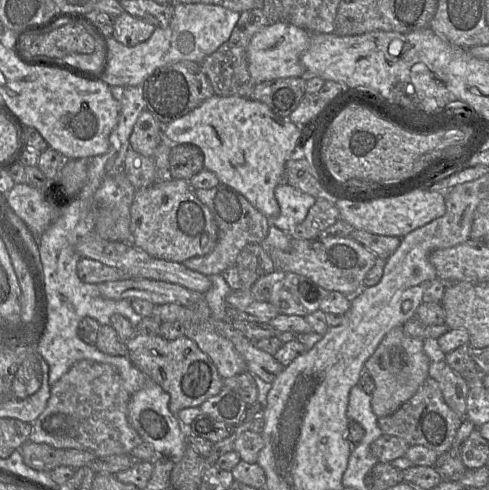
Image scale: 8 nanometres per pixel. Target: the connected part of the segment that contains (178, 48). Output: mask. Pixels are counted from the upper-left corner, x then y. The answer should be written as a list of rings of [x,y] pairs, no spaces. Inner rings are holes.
[[[172,3],[174,13],[169,25],[156,27],[151,36],[135,45],[125,46],[113,37],[107,38],[108,66],[102,80],[109,86],[137,86],[157,69],[179,61],[198,64],[226,42],[235,27],[240,13],[215,4]]]

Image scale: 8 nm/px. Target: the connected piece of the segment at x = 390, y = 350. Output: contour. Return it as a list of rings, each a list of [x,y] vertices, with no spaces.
[[[395,327],[382,339],[364,369],[370,374],[375,389],[371,407],[378,418],[390,416],[411,399],[429,377],[429,358],[423,349],[423,340],[405,335],[402,327]]]

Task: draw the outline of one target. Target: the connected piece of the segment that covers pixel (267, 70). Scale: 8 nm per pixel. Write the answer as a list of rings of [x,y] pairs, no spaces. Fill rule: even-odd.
[[[288,20],[269,23],[253,35],[247,47],[248,71],[257,84],[263,81],[302,76],[307,78],[301,63],[302,54],[308,49],[311,33]]]

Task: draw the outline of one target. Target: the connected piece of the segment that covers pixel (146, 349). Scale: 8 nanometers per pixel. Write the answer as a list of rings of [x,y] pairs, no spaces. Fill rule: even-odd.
[[[136,333],[125,344],[128,358],[133,365],[170,395],[169,410],[174,415],[184,408],[199,407],[224,387],[223,378],[209,356],[193,340],[185,336],[168,341],[160,335],[148,336]]]

